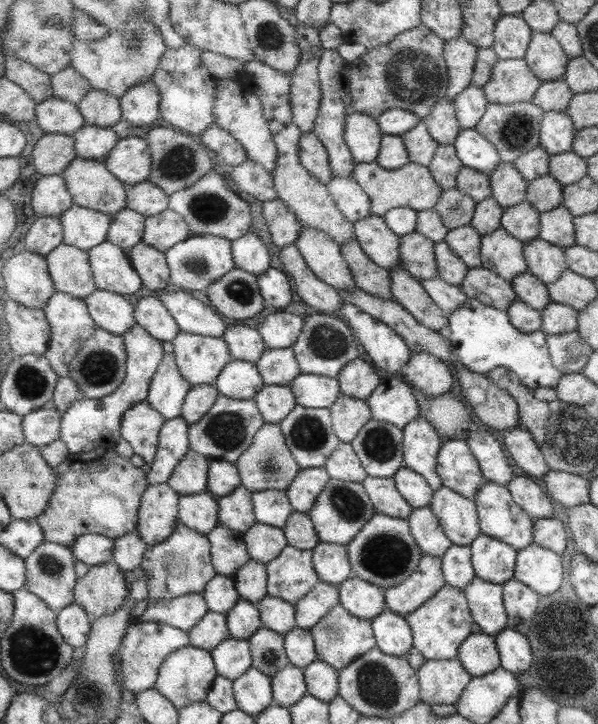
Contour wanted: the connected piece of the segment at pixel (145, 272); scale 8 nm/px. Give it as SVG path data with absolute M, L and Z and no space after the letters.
M141 242L127 253L136 271L140 273L146 289L157 291L171 285L171 268L166 251Z

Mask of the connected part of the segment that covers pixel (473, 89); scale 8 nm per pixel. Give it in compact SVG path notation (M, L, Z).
M473 84L461 92L454 100L454 104L462 130L475 129L487 112L490 102L484 88Z

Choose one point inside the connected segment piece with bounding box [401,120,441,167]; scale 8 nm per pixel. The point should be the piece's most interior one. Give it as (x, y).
(422, 147)

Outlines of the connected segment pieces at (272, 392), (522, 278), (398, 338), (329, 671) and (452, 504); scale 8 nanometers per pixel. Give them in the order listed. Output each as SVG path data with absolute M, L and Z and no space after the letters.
M266 385L254 399L265 423L280 424L297 407L296 394L291 386Z
M524 272L512 280L513 288L517 293L518 299L525 301L529 306L537 310L545 310L551 303L552 297L548 284L545 284L539 276L532 272Z
M345 302L340 314L361 341L362 349L373 366L389 373L403 371L413 352L396 329L371 316L356 304Z
M317 660L308 667L304 667L304 675L308 684L307 694L328 702L331 702L336 696L340 695L340 673L332 664Z
M442 486L434 492L429 508L454 544L470 546L482 533L476 502L448 486Z

